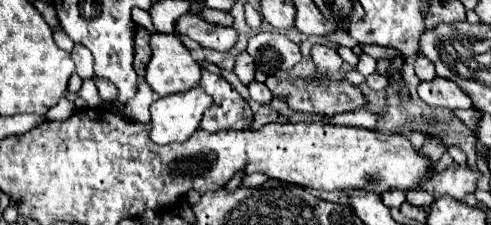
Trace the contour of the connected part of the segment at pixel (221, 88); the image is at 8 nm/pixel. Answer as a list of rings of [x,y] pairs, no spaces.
[[[202,71],[200,87],[214,97],[214,103],[200,125],[204,131],[216,133],[222,129],[244,129],[248,121],[252,121],[252,109],[248,107],[248,103],[220,75]]]

